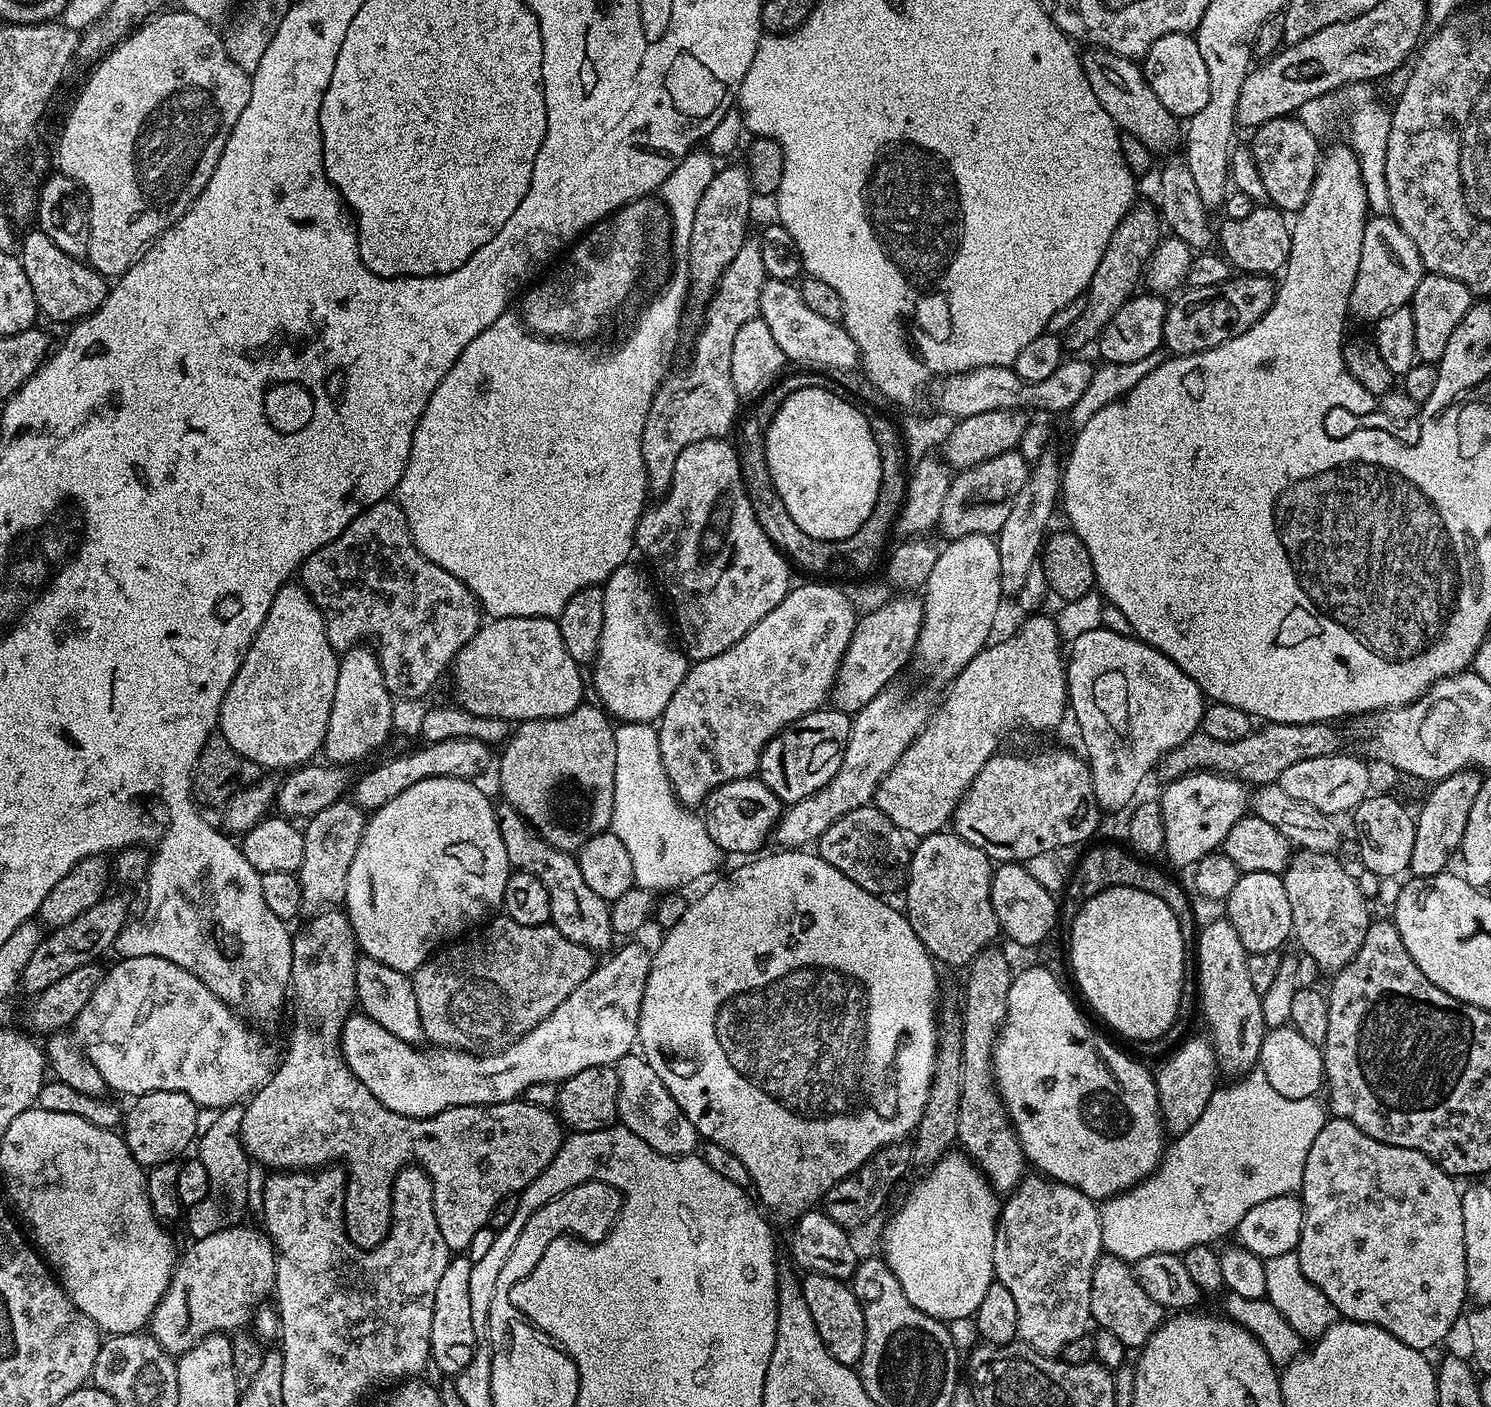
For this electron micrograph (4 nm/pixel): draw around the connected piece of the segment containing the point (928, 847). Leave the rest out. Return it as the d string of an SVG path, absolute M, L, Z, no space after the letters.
M941 830L915 841L908 861L908 879L902 889L903 907L914 934L926 946L933 961L944 964L967 966L1000 932L1000 923L990 902L990 882L994 871L993 861L989 860L978 846L970 846L952 830Z

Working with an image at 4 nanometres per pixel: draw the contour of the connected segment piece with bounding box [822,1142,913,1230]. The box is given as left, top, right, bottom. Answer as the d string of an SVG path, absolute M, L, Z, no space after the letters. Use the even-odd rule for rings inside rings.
M907 1143L886 1146L875 1152L857 1172L842 1178L842 1182L838 1182L826 1193L822 1201L822 1211L834 1222L838 1222L838 1226L849 1230L860 1228L883 1210L892 1187L907 1174L908 1168L912 1167L912 1149Z

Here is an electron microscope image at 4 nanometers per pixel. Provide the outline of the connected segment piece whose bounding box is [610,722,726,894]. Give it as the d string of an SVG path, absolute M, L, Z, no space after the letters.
M651 723L615 725L614 810L611 832L630 854L632 883L653 894L671 893L708 876L726 860L714 846L714 838L704 825L703 815L685 808L670 786L666 766L662 766L660 733Z

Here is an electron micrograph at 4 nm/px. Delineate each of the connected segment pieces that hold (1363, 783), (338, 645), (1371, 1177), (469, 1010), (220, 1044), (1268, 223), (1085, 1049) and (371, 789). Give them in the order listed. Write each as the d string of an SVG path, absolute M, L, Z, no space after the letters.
M1344 755L1306 758L1306 762L1288 767L1279 781L1282 790L1286 790L1290 798L1298 798L1298 802L1306 802L1327 816L1336 818L1339 812L1351 813L1369 795L1368 768L1358 757Z
M392 498L380 500L358 514L334 542L310 554L298 569L298 580L316 603L324 619L326 638L337 653L343 654L361 642L374 645L386 686L397 701L426 695L439 682L440 675L451 669L462 646L474 638L482 623L480 601L454 574L442 570L416 549L406 514Z
M1335 1118L1325 1119L1322 1130L1318 1130L1318 1138L1314 1138L1314 1146L1310 1146L1310 1154L1306 1154L1306 1166L1302 1174L1302 1182L1298 1195L1304 1206L1302 1234L1296 1247L1296 1257L1302 1266L1302 1274L1330 1298L1337 1313L1345 1320L1373 1324L1398 1338L1398 1342L1406 1342L1406 1346L1429 1350L1440 1344L1452 1332L1456 1319L1465 1311L1464 1304L1468 1300L1468 1279L1466 1278L1466 1246L1462 1238L1462 1202L1461 1189L1456 1188L1457 1181L1443 1172L1435 1162L1426 1158L1418 1150L1410 1150L1402 1146L1390 1146L1386 1142L1378 1142L1378 1138L1370 1138L1370 1134L1362 1134L1354 1122L1346 1122Z
M500 914L489 919L477 932L480 932L477 936L469 935L467 938L457 939L455 942L441 947L439 951L428 957L427 962L420 965L417 972L411 973L414 998L418 1000L418 1018L422 1018L424 1040L429 1045L441 1048L459 1048L462 1052L477 1054L501 1052L503 1048L509 1048L515 1040L521 1040L530 1030L534 1030L534 1026L538 1026L538 1022L542 1022L542 1018L554 1014L554 1010L558 1010L558 1006L562 1006L562 1002L566 1002L568 995L574 990L578 990L578 986L582 986L582 982L586 982L586 978L590 978L590 974L598 963L597 953L584 946L578 946L578 942L570 942L570 938L563 936L551 922L538 926L522 926L522 922L514 922Z
M124 956L105 971L94 994L90 994L90 1002L86 1002L76 1019L74 1039L90 1062L98 1066L98 1074L102 1074L111 1091L113 1088L135 1098L158 1090L174 1090L189 1096L201 1109L221 1110L232 1104L243 1105L274 1071L271 1050L252 1028L255 1027L249 1026L239 1012L190 970L182 970L182 966L157 956Z
M1264 206L1253 207L1250 214L1246 214L1246 218L1234 218L1233 220L1225 219L1224 225L1218 228L1218 248L1225 260L1232 265L1233 269L1239 270L1244 274L1254 276L1271 277L1272 272L1279 273L1284 265L1288 263L1288 255L1290 254L1290 242L1292 241L1292 229L1290 220L1285 213L1281 212L1275 206L1267 206L1268 208L1260 208Z
M1024 968L1021 972L1019 969L1012 977L1010 994L1006 1002L1006 1018L1000 1028L999 1036L996 1037L996 1045L992 1051L992 1077L996 1080L996 1090L1000 1094L1000 1100L1004 1103L1004 1109L1008 1112L1008 1117L1012 1119L1012 1127L1016 1130L1016 1137L1020 1139L1027 1163L1031 1167L1033 1164L1036 1167L1033 1169L1039 1170L1045 1177L1057 1180L1059 1184L1074 1186L1092 1200L1103 1202L1108 1197L1116 1196L1139 1184L1140 1181L1155 1172L1166 1151L1166 1139L1164 1140L1166 1129L1164 1121L1160 1119L1160 1103L1158 1102L1155 1075L1151 1071L1147 1072L1134 1057L1119 1052L1106 1037L1099 1036L1084 1021L1084 1016L1080 1013L1081 1005L1077 1004L1072 1001L1071 994L1060 985L1059 978L1050 969Z
M443 740L442 742L434 742L433 744L425 743L420 747L424 748L416 748L413 750L413 752L404 752L401 754L401 756L396 757L394 760L388 760L385 762L385 764L380 764L377 766L377 768L370 769L369 772L361 778L361 780L359 777L359 779L357 779L354 784L354 793L356 792L356 796L354 795L355 804L357 804L359 808L364 809L365 813L371 814L375 812L377 808L386 806L386 802L390 802L390 798L398 798L398 794L402 794L402 790L406 790L408 787L414 786L414 782L422 782L423 780L429 780L430 778L446 778L447 776L452 780L472 780L473 778L476 778L476 775L478 775L479 772L491 762L491 760L492 763L494 760L493 749L489 747L489 745L478 742L477 740Z

